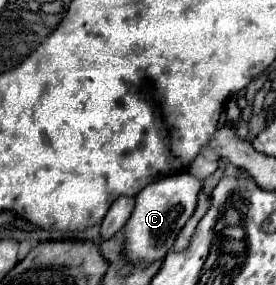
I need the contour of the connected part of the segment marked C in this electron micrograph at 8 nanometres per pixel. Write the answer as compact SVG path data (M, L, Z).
M188 172L166 176L148 184L136 196L134 212L126 224L126 256L132 262L140 260L146 264L164 258L164 254L172 248L174 238L180 232L180 228L194 214L200 188L202 188L202 182Z

